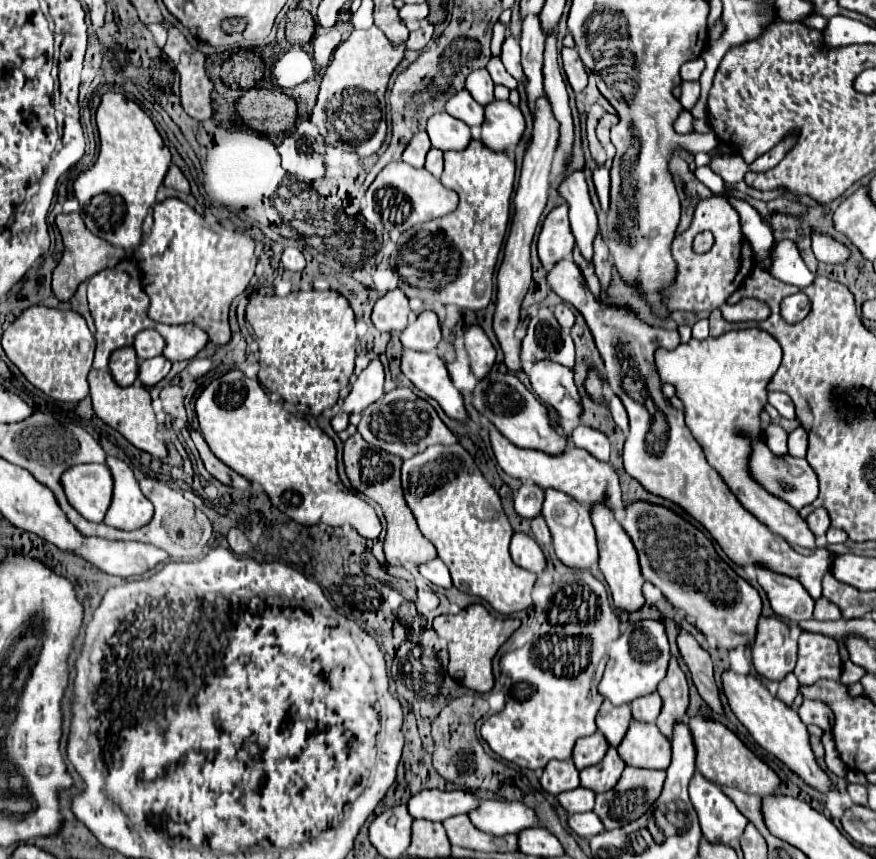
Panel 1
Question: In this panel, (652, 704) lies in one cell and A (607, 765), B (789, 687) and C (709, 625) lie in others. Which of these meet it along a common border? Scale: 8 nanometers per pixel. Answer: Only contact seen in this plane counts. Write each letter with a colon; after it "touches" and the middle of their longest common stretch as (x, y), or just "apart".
A: apart
B: apart
C: apart

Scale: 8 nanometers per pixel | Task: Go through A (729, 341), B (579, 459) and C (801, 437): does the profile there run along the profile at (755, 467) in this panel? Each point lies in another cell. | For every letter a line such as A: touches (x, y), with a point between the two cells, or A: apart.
A: touches (761, 485)
B: apart
C: touches (795, 456)

